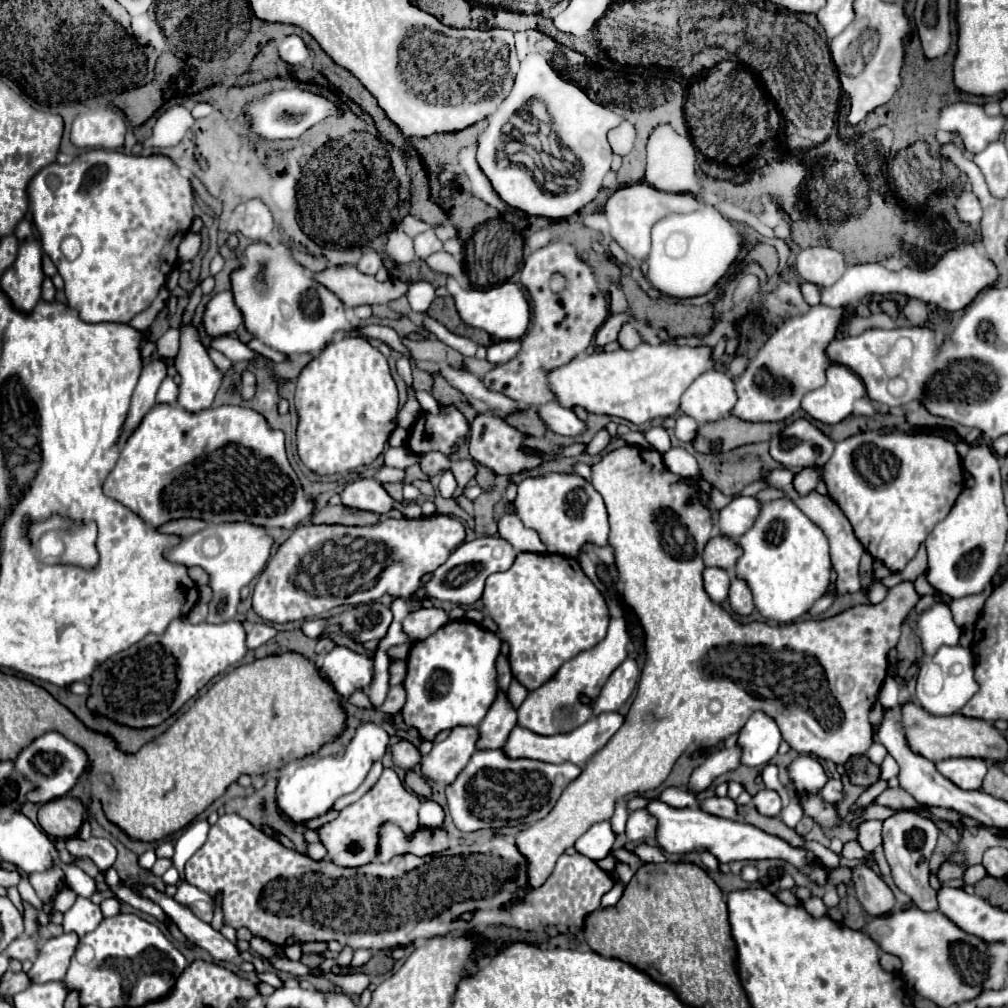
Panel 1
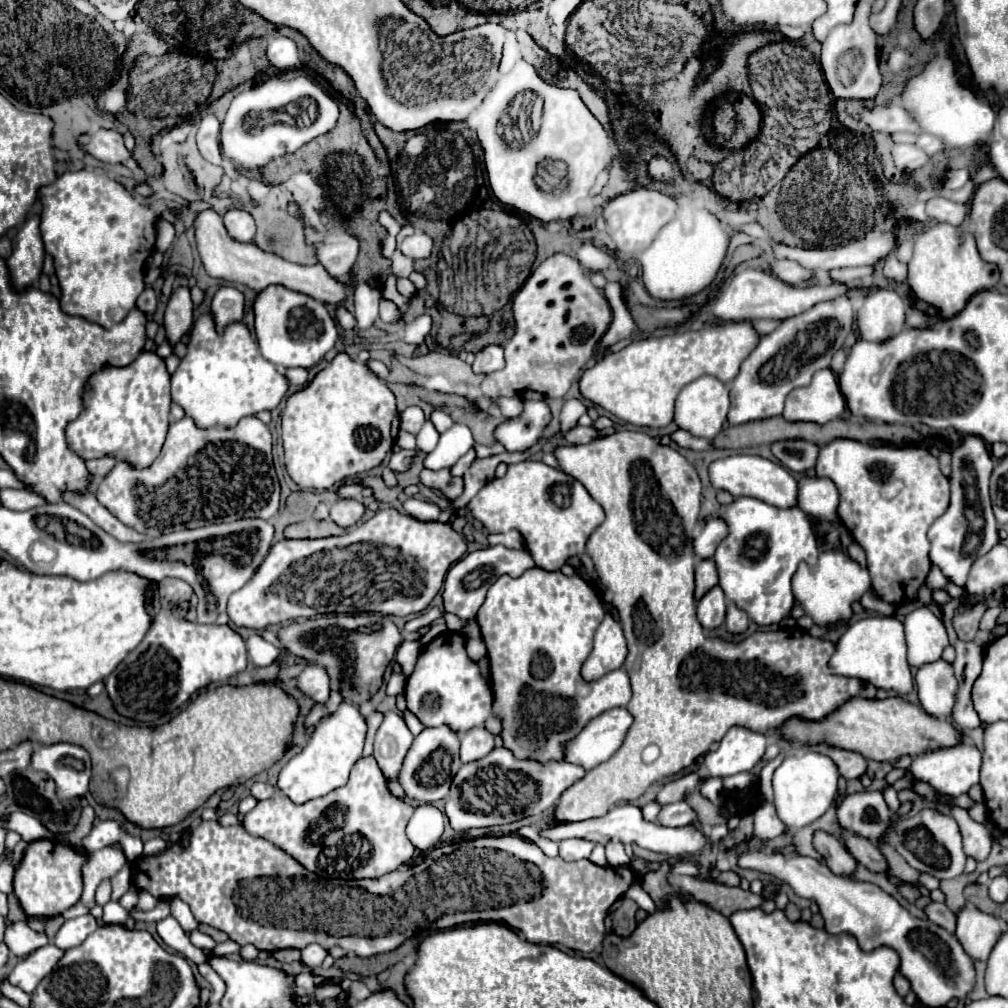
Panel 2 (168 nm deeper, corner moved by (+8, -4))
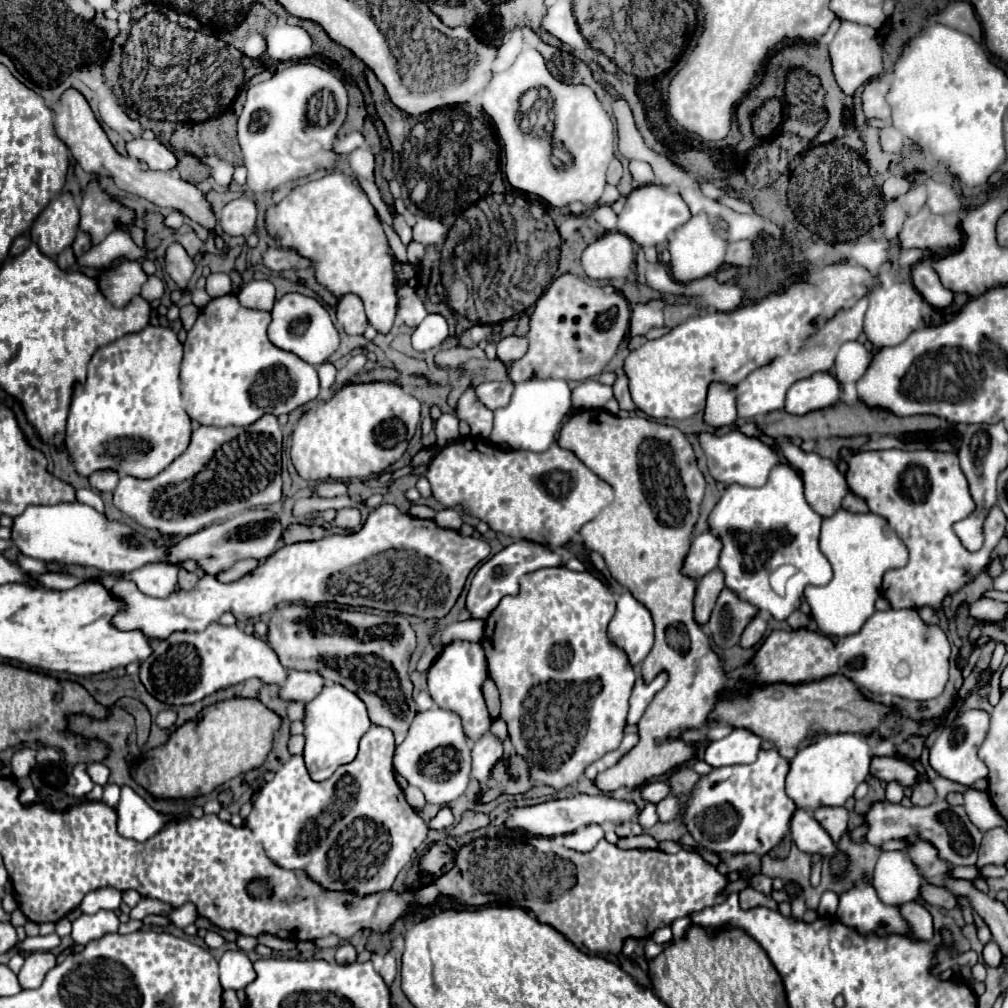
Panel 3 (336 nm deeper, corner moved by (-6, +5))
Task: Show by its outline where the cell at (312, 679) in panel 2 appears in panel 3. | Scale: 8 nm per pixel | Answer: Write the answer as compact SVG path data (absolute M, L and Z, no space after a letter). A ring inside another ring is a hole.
M289 672L283 686L279 686L279 698L285 702L307 702L319 694L319 688L327 684L317 672Z

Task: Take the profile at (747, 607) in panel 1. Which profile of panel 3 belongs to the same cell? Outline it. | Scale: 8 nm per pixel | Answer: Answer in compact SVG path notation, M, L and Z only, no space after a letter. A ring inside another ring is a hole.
M757 616L757 618L745 628L745 632L743 632L743 636L741 636L741 646L743 646L743 648L753 648L753 646L757 646L757 644L763 640L765 630L767 630L767 622L765 622L761 616Z

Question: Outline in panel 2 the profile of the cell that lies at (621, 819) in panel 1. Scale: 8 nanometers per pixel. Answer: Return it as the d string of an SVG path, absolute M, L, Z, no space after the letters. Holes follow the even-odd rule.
M607 843L605 849L607 849L607 865L609 867L619 867L619 865L625 867L631 861L621 843Z

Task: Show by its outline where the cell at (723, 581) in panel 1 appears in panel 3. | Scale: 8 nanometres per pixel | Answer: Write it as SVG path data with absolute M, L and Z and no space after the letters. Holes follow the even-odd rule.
M723 588L723 592L719 594L719 600L713 608L711 620L707 624L715 646L727 650L731 646L739 644L745 626L757 614L759 614L759 608L755 608L753 604L747 604L747 602L739 602L739 598L729 588Z

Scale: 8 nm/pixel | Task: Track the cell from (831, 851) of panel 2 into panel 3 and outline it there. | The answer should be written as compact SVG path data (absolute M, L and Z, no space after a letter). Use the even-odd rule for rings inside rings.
M819 806L815 808L813 816L835 842L839 842L839 838L847 834L849 814L843 806Z

